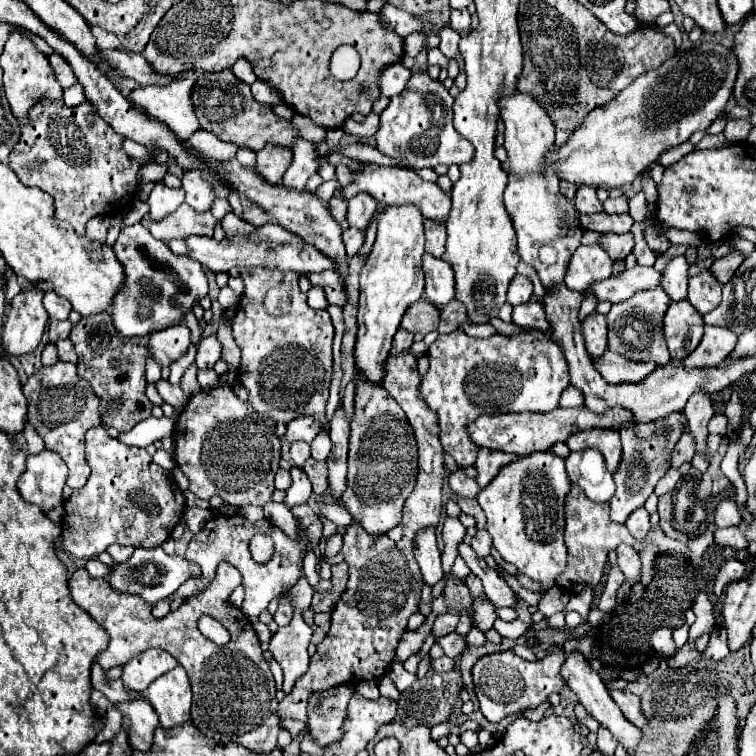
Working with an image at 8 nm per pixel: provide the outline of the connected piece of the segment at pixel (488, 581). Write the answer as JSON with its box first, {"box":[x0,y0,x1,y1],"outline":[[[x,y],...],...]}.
{"box":[459,543,516,608],"outline":[[[461,543],[461,545],[459,545],[459,555],[461,555],[463,561],[469,565],[471,573],[481,579],[485,594],[495,607],[513,608],[515,606],[516,595],[513,589],[505,583],[505,579],[501,579],[501,577],[497,575],[497,571],[489,569],[487,563],[485,563],[481,557],[475,555],[475,551],[471,549],[471,545]]]}

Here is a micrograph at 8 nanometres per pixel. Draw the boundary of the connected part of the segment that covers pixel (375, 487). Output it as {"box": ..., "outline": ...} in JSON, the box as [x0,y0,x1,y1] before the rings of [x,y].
{"box":[343,379,417,535],"outline":[[[359,379],[355,395],[355,419],[349,439],[349,475],[343,493],[345,509],[367,529],[381,535],[401,521],[405,499],[411,495],[417,477],[417,443],[397,401],[389,399],[381,385]]]}

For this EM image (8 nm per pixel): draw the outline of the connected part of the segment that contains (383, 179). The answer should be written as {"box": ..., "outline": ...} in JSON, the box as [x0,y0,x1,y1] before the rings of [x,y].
{"box":[341,163,451,223],"outline":[[[373,163],[365,165],[361,171],[353,173],[353,183],[341,189],[345,199],[357,195],[359,191],[371,193],[381,205],[415,205],[421,211],[423,219],[431,219],[437,223],[441,223],[441,221],[445,223],[449,209],[451,209],[451,197],[447,193],[443,193],[437,187],[437,183],[423,181],[413,169],[403,169],[403,167],[379,167]]]}

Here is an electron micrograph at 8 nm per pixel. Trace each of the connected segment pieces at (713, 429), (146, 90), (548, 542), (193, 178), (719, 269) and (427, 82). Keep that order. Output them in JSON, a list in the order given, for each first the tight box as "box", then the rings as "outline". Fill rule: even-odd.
[{"box":[708,415,728,436],"outline":[[[714,415],[712,417],[712,423],[708,423],[709,433],[725,436],[728,431],[727,423],[725,423],[725,422],[726,422],[726,420],[725,420],[724,416]],[[714,418],[715,418],[715,420],[714,420]],[[714,421],[715,422],[718,421],[720,423],[715,423]]]},{"box":[131,73,201,139],"outline":[[[189,73],[187,77],[179,77],[173,81],[173,85],[167,87],[139,87],[131,93],[131,99],[153,119],[165,123],[179,139],[189,139],[195,131],[201,129],[191,103],[191,89],[195,81],[197,75]]]},{"box":[477,451,571,589],"outline":[[[541,451],[529,457],[519,457],[501,467],[497,477],[479,491],[477,501],[487,515],[487,531],[493,537],[493,547],[503,561],[517,567],[519,573],[529,575],[545,589],[555,585],[557,575],[567,565],[567,547],[563,543],[565,531],[565,497],[571,489],[565,461],[553,451]]]},{"box":[183,169,215,213],"outline":[[[193,169],[189,173],[183,175],[183,189],[187,193],[187,203],[197,211],[197,213],[205,213],[211,209],[211,203],[215,199],[213,187],[209,185],[209,181],[205,181],[201,177],[201,171]]]},{"box":[711,249,743,285],"outline":[[[731,249],[731,253],[727,255],[727,257],[723,257],[723,259],[715,259],[715,263],[711,265],[711,273],[713,273],[713,277],[721,283],[721,285],[725,285],[729,279],[731,279],[731,275],[737,271],[737,267],[743,263],[743,257],[735,251],[735,249]]]},{"box":[375,73,473,169],"outline":[[[413,73],[407,87],[395,95],[381,113],[381,127],[375,133],[377,149],[383,155],[407,161],[413,169],[435,165],[463,165],[473,159],[473,145],[453,129],[453,97],[443,83],[433,81],[427,73]]]}]

